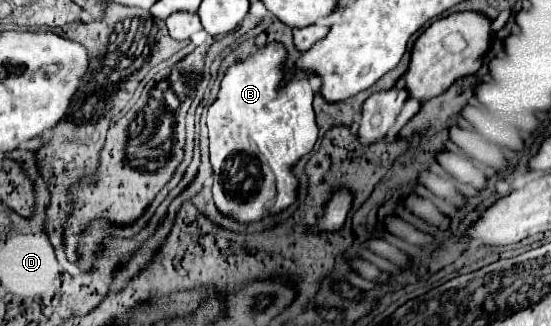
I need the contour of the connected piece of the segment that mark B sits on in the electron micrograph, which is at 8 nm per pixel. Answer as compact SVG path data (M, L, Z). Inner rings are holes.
M280 43L256 49L256 53L226 71L218 99L208 109L214 203L224 217L240 223L276 215L296 201L298 179L292 169L318 141L312 109L314 91L308 79L296 77L278 89L284 77L284 59L286 51Z

